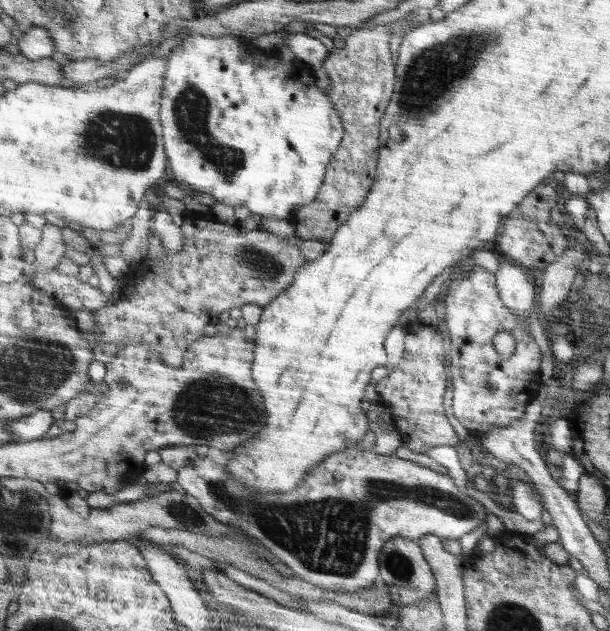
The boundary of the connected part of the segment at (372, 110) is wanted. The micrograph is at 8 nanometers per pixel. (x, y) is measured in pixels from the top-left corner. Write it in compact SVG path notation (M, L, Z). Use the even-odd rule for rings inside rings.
M384 26L362 27L345 39L345 47L334 49L323 61L323 67L332 82L325 93L331 97L338 110L344 113L344 149L336 153L336 161L328 165L328 181L319 189L320 201L316 205L298 207L292 213L290 222L294 224L293 241L320 241L329 243L348 216L367 199L374 187L378 172L379 125L382 115L391 104L394 90L394 60L390 57L388 39L391 33Z

